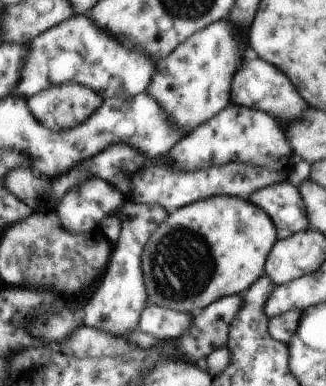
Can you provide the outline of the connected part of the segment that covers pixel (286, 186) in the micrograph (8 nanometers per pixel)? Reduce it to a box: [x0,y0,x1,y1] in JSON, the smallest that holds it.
[248,180,310,239]

